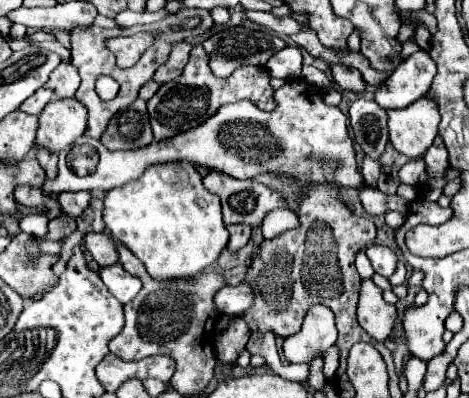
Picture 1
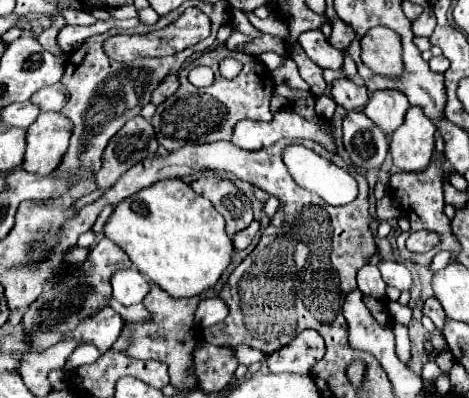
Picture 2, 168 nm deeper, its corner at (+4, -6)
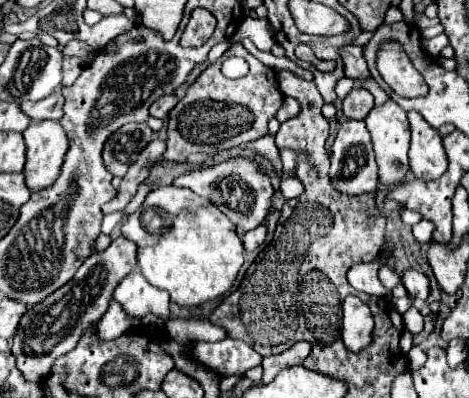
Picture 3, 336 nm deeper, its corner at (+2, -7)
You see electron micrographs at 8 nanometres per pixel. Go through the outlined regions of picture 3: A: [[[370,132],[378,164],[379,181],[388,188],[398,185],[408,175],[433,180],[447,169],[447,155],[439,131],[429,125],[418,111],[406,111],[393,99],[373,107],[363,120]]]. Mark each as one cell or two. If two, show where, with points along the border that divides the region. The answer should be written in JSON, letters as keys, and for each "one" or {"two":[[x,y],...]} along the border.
{"A":{"two":[[407,112],[406,118],[410,131],[407,158],[410,174]]}}

